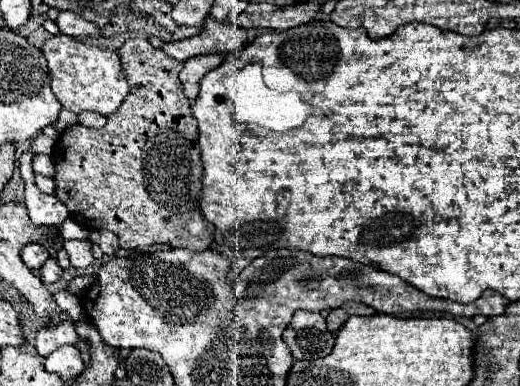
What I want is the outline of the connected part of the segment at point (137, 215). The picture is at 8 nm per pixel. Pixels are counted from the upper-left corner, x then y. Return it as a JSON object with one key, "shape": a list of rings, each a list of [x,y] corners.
{"shape":[[[145,38],[127,40],[117,54],[121,56],[131,90],[121,108],[107,118],[107,124],[101,130],[77,124],[59,134],[51,154],[55,164],[55,196],[67,206],[69,216],[79,222],[79,226],[85,230],[109,230],[117,234],[119,244],[125,250],[149,244],[187,248],[193,252],[207,250],[213,244],[215,228],[203,218],[197,206],[203,168],[197,144],[197,122],[191,116],[191,104],[179,80],[183,62],[153,48]]]}

